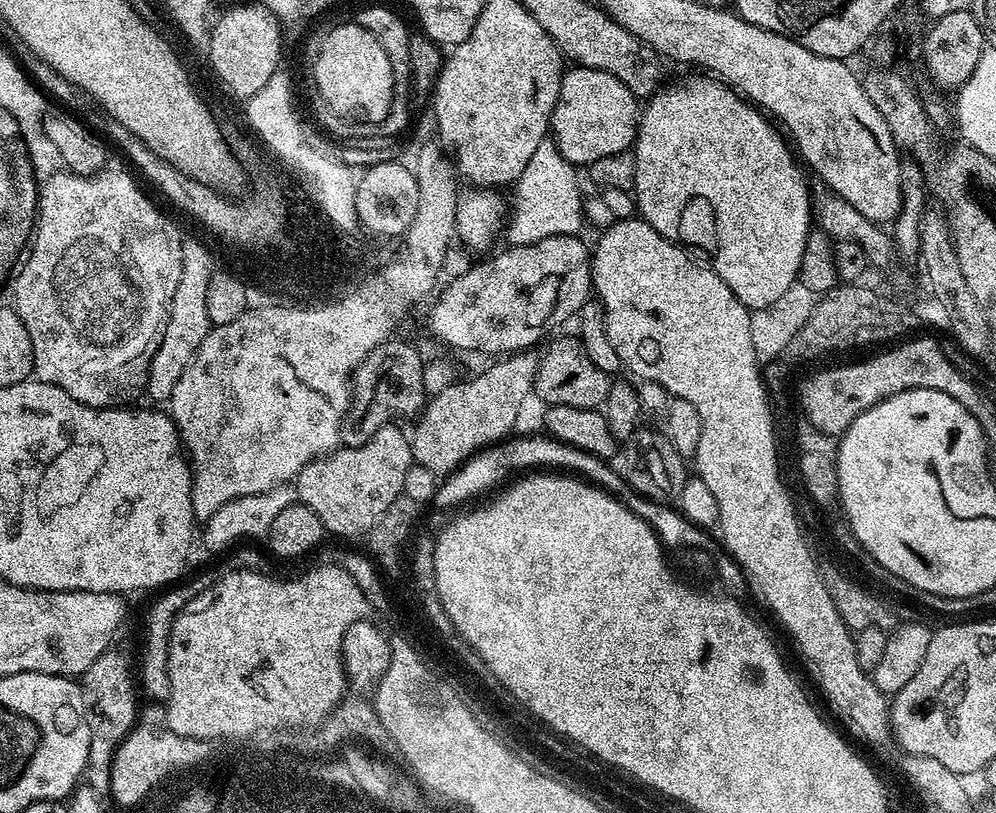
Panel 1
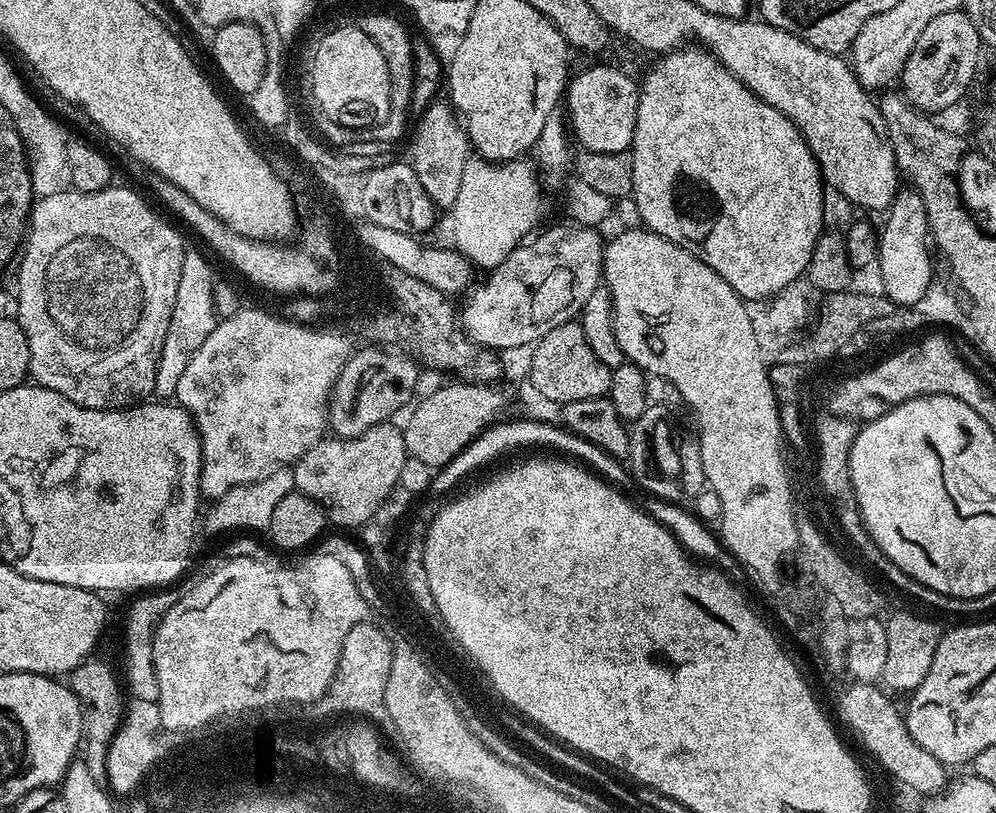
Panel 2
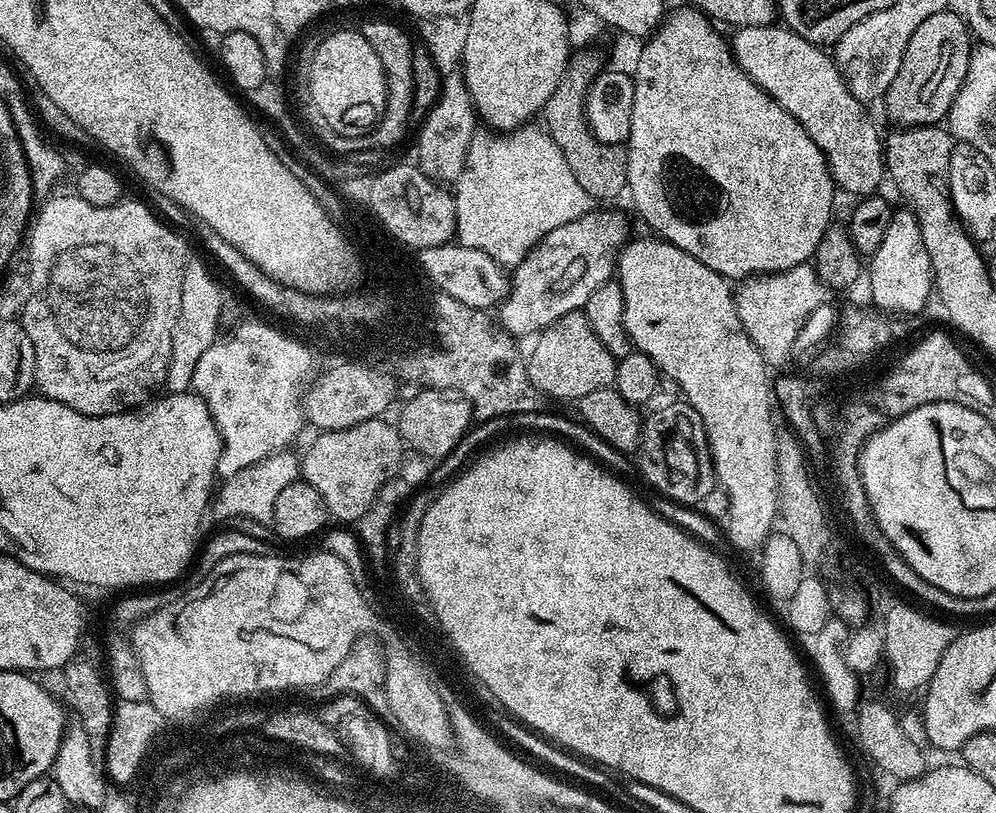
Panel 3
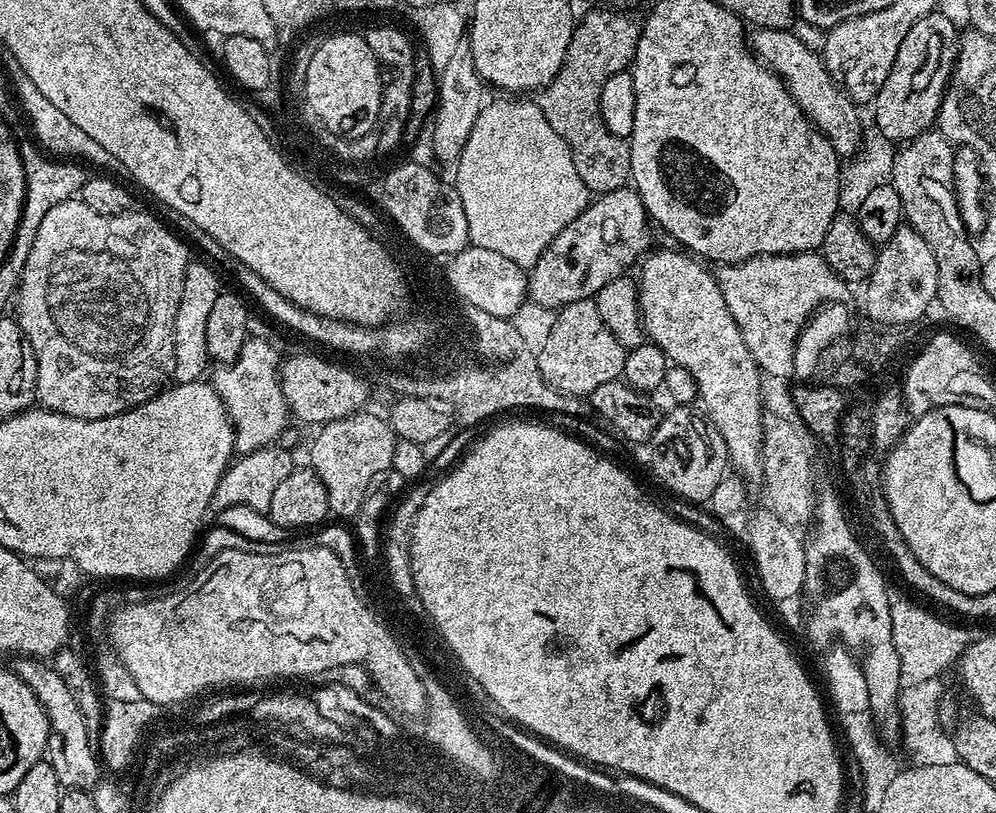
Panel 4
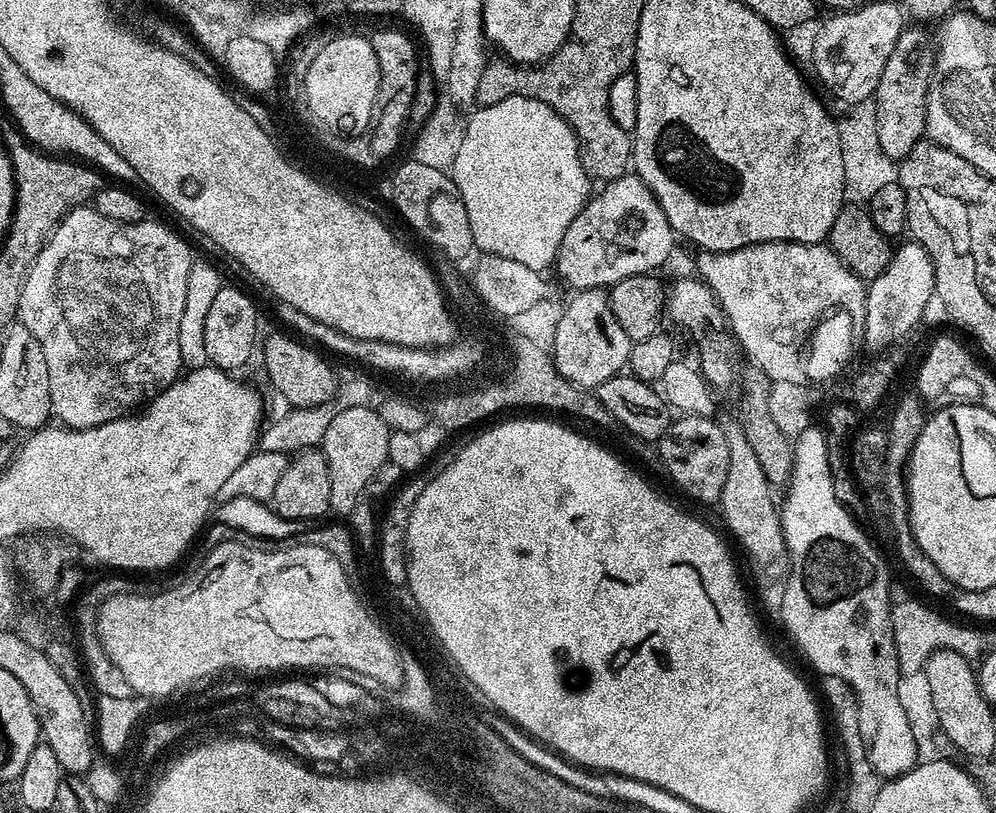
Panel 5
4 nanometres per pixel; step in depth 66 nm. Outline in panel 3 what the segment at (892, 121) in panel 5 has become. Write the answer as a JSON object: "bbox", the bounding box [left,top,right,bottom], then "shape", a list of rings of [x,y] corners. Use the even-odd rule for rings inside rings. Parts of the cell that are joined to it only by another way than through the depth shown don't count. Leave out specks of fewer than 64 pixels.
{"bbox":[882,10,974,125],"shape":[[[945,10],[931,15],[911,35],[909,45],[906,46],[905,54],[902,56],[902,66],[899,67],[898,74],[890,82],[889,90],[882,99],[882,105],[888,111],[889,118],[893,120],[893,125],[939,125],[952,109],[954,98],[958,98],[958,90],[962,90],[970,66],[974,40],[970,35],[968,21],[959,11],[952,11]]]}

